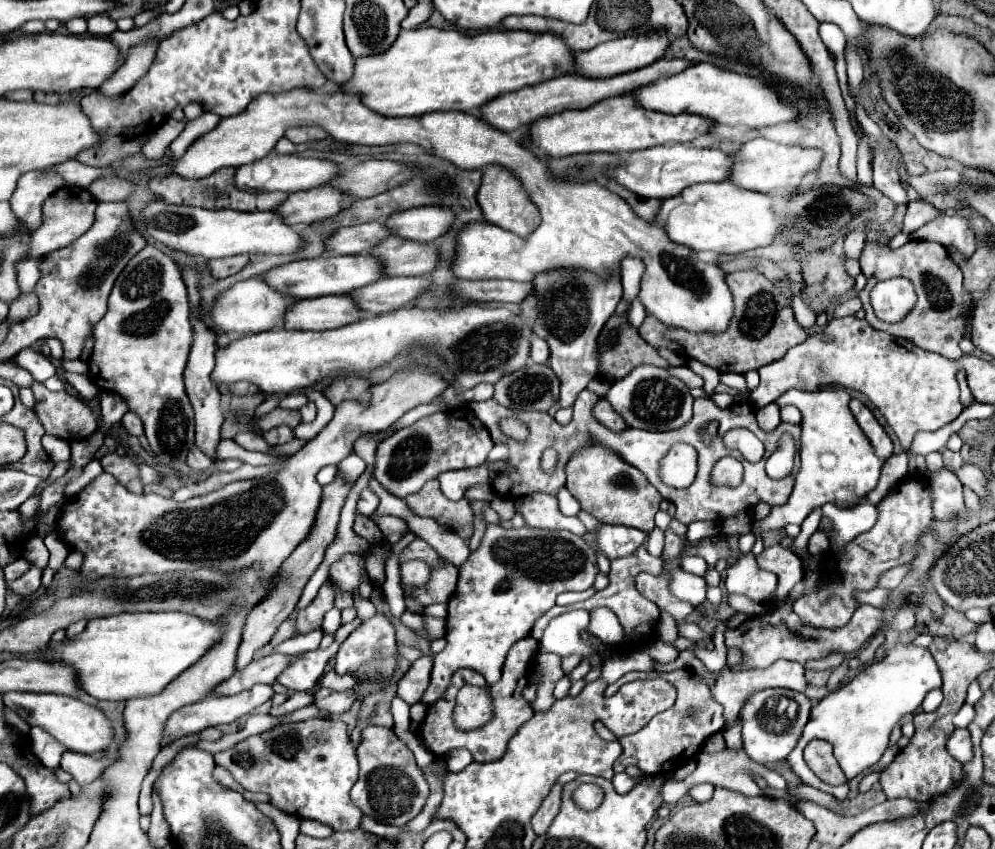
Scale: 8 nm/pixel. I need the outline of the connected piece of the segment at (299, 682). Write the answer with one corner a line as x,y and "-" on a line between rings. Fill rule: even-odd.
333,643
327,651
317,651
317,653
303,653
301,657
297,657
291,667
287,667
281,675
279,675
279,683
285,685
291,691
311,691
317,681
323,677
325,673
325,665
327,661
337,653
341,643

